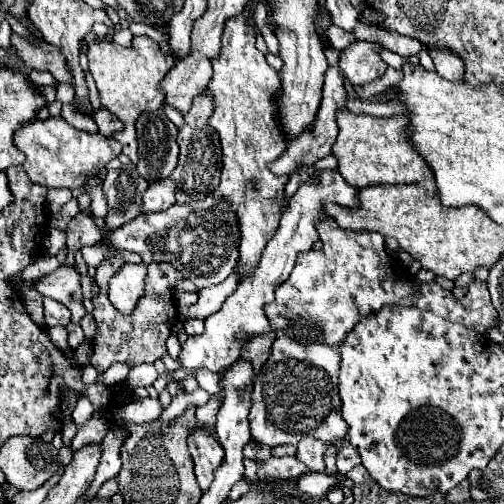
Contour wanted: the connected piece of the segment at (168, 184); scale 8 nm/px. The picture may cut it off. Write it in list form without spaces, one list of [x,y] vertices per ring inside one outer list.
[[[172,179],[156,181],[144,193],[142,211],[144,213],[150,213],[150,211],[166,211],[170,205],[176,203],[176,197],[174,195],[176,195],[176,183]]]

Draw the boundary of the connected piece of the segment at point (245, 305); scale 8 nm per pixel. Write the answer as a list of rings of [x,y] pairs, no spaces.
[[[334,169],[320,171],[316,183],[300,185],[300,189],[288,199],[286,209],[280,215],[280,225],[278,225],[274,237],[270,237],[270,241],[266,243],[266,249],[262,251],[262,257],[260,257],[260,263],[256,265],[256,269],[238,283],[238,289],[230,297],[226,297],[226,301],[222,303],[218,313],[206,317],[204,335],[188,337],[188,341],[182,345],[182,353],[178,359],[184,369],[196,371],[200,367],[206,367],[206,369],[218,373],[226,365],[240,359],[242,345],[246,341],[250,341],[256,335],[270,333],[270,323],[266,321],[264,305],[274,301],[274,291],[292,273],[298,253],[310,251],[312,245],[318,241],[316,223],[320,223],[328,217],[324,211],[324,203],[332,201],[332,203],[336,203],[340,207],[348,207],[348,209],[358,207],[358,191],[360,191],[358,187],[346,183],[346,179],[340,175],[340,171],[334,171]]]

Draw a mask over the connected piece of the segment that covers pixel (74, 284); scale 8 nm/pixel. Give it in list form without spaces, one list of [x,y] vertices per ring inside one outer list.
[[[60,265],[56,271],[46,277],[38,277],[34,283],[36,291],[44,297],[52,297],[66,305],[72,313],[71,322],[79,323],[86,315],[82,305],[82,289],[80,289],[80,271],[74,265]]]

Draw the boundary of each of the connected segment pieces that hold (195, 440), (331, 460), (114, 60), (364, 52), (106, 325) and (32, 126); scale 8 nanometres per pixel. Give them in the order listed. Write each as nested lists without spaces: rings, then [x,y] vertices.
[[[194,429],[188,441],[192,461],[194,461],[194,475],[202,491],[210,489],[214,479],[214,471],[222,465],[224,449],[208,429]]]
[[[340,443],[336,445],[328,445],[328,451],[326,451],[326,473],[328,475],[336,475],[336,449],[338,449]]]
[[[138,35],[132,41],[130,49],[116,45],[114,41],[94,41],[88,45],[88,67],[98,85],[98,93],[102,103],[114,113],[124,125],[134,127],[134,117],[148,109],[160,109],[164,103],[164,91],[160,81],[174,67],[174,57],[164,55],[146,35]]]
[[[354,41],[340,53],[338,67],[344,71],[352,87],[362,87],[384,75],[388,65],[378,55],[380,47],[380,43]]]
[[[112,251],[108,259],[104,259],[98,269],[94,281],[100,287],[98,297],[94,299],[94,321],[96,321],[96,337],[92,341],[92,357],[90,365],[104,375],[112,363],[128,363],[130,369],[142,363],[156,363],[166,355],[166,339],[172,333],[172,323],[176,317],[176,307],[174,307],[174,287],[184,279],[182,273],[170,265],[170,263],[150,263],[148,265],[148,277],[146,277],[146,293],[142,295],[142,301],[138,301],[138,309],[134,311],[134,317],[122,317],[110,301],[106,301],[106,285],[112,273],[116,273],[124,263],[136,261],[136,255],[132,253],[122,253],[122,251]]]
[[[50,117],[46,121],[34,121],[22,125],[14,133],[14,145],[26,155],[22,167],[30,175],[30,179],[44,187],[66,187],[78,189],[82,187],[92,175],[98,175],[106,163],[122,153],[122,145],[100,133],[92,135],[86,131],[78,131],[68,125],[62,117]]]

